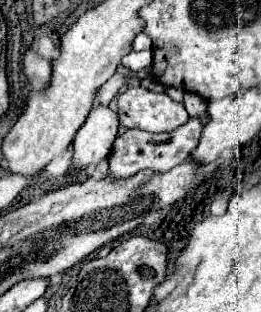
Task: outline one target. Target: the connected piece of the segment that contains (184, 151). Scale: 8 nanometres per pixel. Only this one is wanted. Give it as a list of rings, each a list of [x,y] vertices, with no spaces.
[[[190,117],[184,125],[180,125],[180,129],[172,129],[172,133],[148,133],[144,129],[128,129],[128,131],[124,131],[114,141],[112,153],[108,157],[110,175],[114,175],[116,179],[128,179],[128,177],[136,175],[142,169],[170,171],[172,167],[176,167],[178,163],[188,159],[192,149],[198,145],[202,127],[204,127],[204,123],[202,123],[200,117]]]

